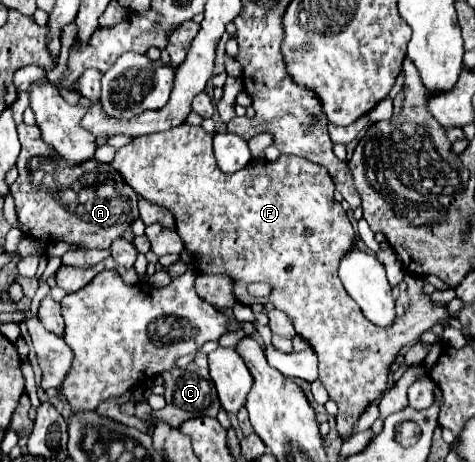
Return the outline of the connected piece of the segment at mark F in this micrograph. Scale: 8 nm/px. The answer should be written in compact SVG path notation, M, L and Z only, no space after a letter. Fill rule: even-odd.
M185 122L179 128L171 128L161 134L133 138L115 152L111 166L135 192L145 196L149 202L161 204L173 212L177 234L183 238L187 250L197 258L197 272L231 276L235 280L233 292L237 302L249 304L251 296L247 292L247 284L251 282L267 282L271 286L271 294L265 302L285 312L291 318L297 334L303 336L319 356L319 380L327 388L329 398L339 406L337 430L341 438L349 436L355 418L371 402L383 396L387 388L389 366L393 364L399 350L415 342L439 320L449 318L447 302L433 302L431 296L423 292L421 278L409 272L403 280L407 284L411 302L407 312L399 316L395 324L389 328L379 328L363 316L361 308L355 304L355 300L351 300L351 296L347 296L347 290L337 276L339 258L351 250L355 230L343 206L333 198L335 188L331 176L327 176L327 170L319 168L319 164L311 164L311 160L303 160L303 156L279 156L277 162L251 160L247 168L235 174L225 174L219 170L213 154L213 136L207 134L201 126ZM303 228L311 228L313 234L303 238Z

